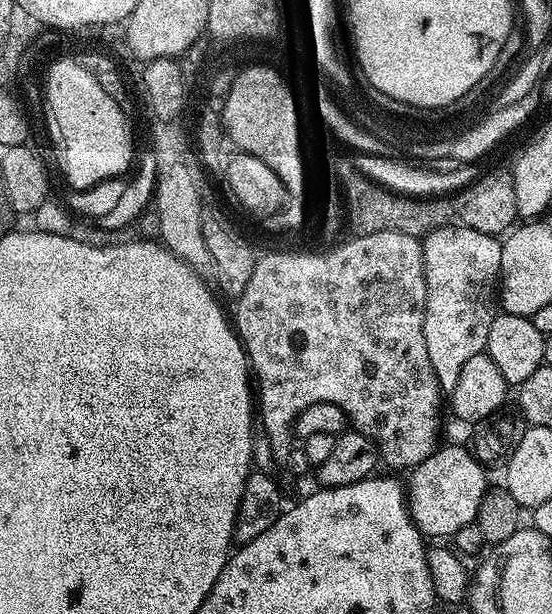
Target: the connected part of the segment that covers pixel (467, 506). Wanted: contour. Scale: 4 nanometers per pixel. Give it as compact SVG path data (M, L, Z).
M446 445L434 450L428 459L415 465L409 472L408 504L410 517L423 537L453 538L460 527L475 524L480 511L480 503L488 491L486 485L487 466L474 458L469 448L461 449L458 445Z

